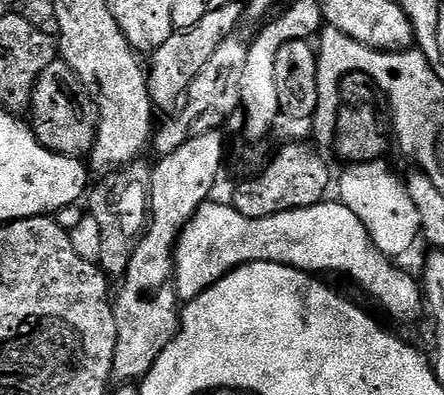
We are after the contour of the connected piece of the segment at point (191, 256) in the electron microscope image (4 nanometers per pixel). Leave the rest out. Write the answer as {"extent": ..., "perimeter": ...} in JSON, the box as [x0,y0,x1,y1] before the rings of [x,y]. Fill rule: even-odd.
{"extent":[174,199,425,321],"perimeter":[[[328,199],[308,208],[296,208],[255,220],[238,213],[229,202],[214,202],[207,201],[200,205],[200,209],[196,209],[182,231],[182,236],[178,238],[178,244],[174,246],[174,287],[178,291],[179,300],[189,301],[200,297],[200,293],[204,293],[213,283],[219,283],[229,271],[246,263],[279,263],[310,274],[326,273],[322,271],[342,273],[356,281],[400,321],[412,321],[425,310],[425,292],[421,282],[415,276],[413,278],[404,270],[398,269],[391,258],[379,251],[364,223],[339,200]]]}

